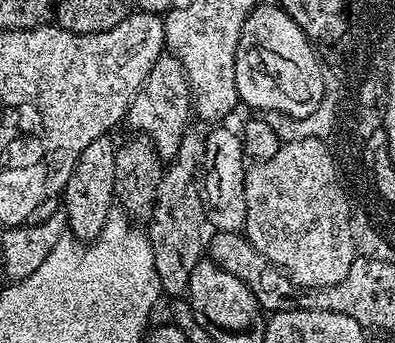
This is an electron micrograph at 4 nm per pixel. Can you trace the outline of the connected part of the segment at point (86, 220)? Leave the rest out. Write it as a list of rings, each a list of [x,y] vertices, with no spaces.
[[[111,134],[98,137],[98,141],[90,141],[86,149],[78,157],[72,167],[68,184],[62,188],[64,204],[62,210],[68,218],[67,230],[71,238],[81,241],[97,239],[108,220],[108,214],[114,210],[114,157],[118,146],[117,140],[112,140]]]

